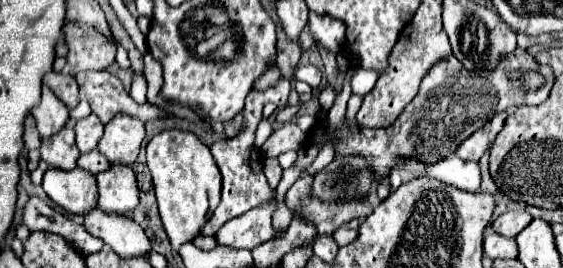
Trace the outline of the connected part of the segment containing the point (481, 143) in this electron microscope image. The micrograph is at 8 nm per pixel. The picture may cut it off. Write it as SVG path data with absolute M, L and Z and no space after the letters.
M481 129L475 135L471 135L471 139L463 141L463 147L457 149L457 157L465 161L479 161L483 153L491 147L491 143L493 143L493 137L489 135L489 129Z

